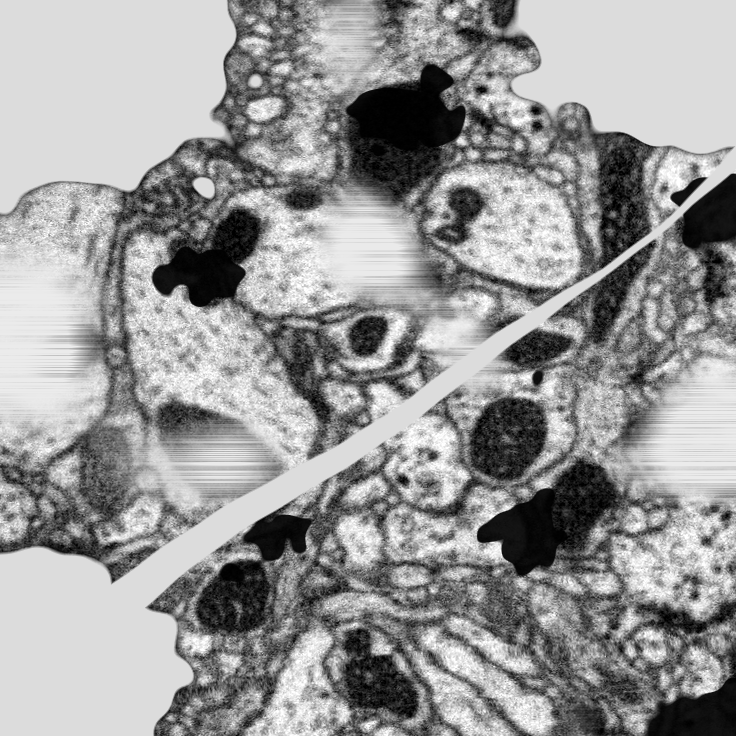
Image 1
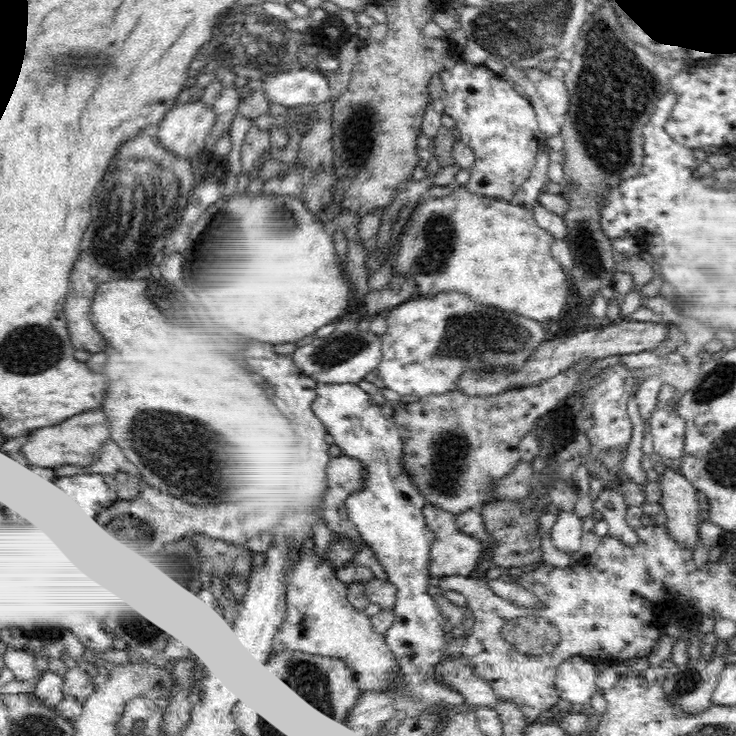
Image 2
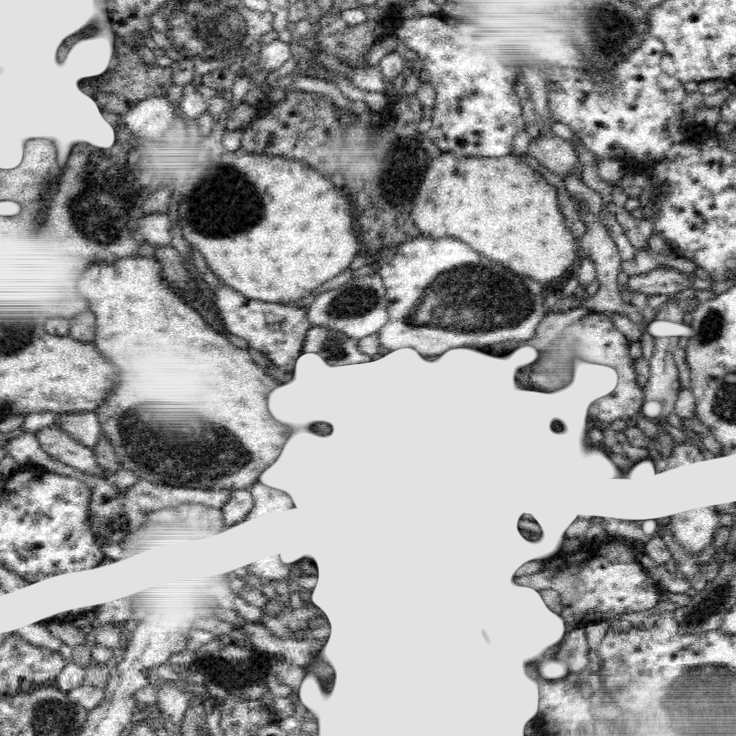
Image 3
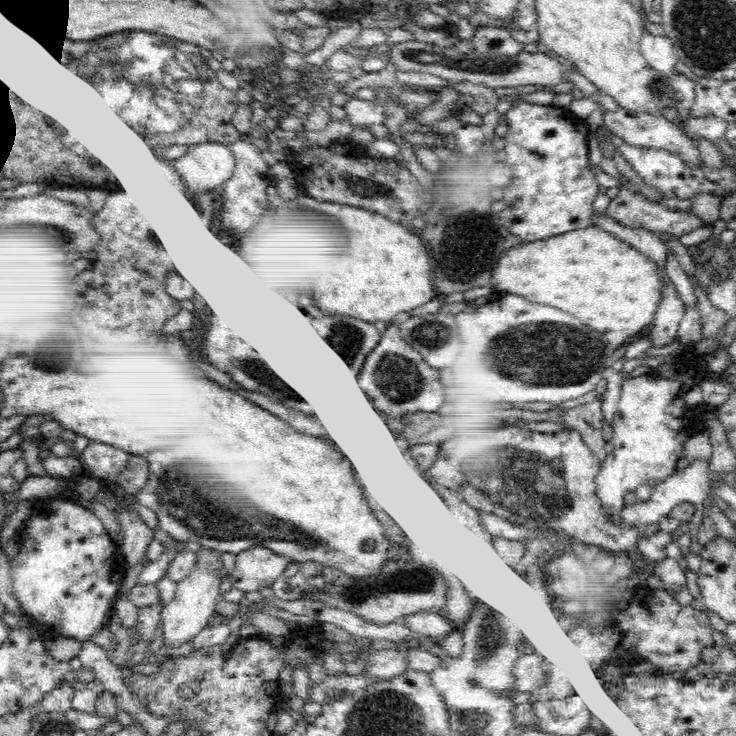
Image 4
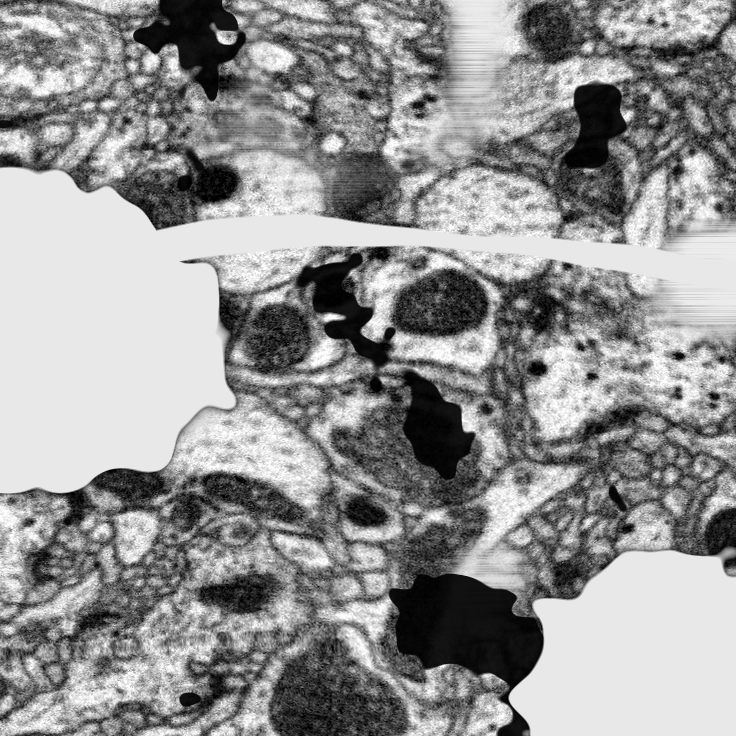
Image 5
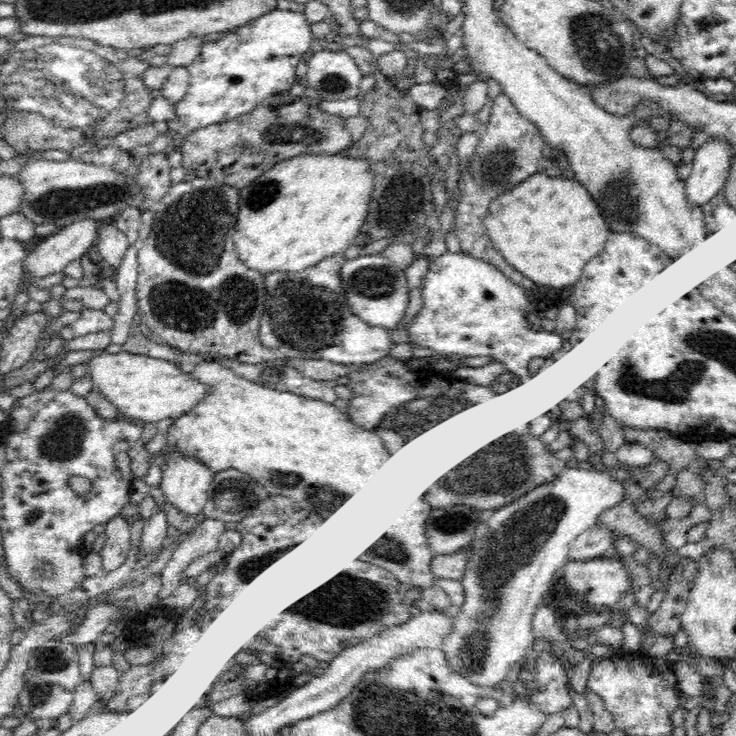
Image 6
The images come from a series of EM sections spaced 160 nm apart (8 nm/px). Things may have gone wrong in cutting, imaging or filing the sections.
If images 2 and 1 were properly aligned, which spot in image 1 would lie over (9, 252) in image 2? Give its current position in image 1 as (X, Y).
(48, 234)

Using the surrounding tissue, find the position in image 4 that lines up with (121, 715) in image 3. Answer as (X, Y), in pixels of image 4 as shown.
(123, 735)

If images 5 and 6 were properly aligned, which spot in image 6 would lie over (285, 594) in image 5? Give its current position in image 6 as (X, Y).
(360, 603)

